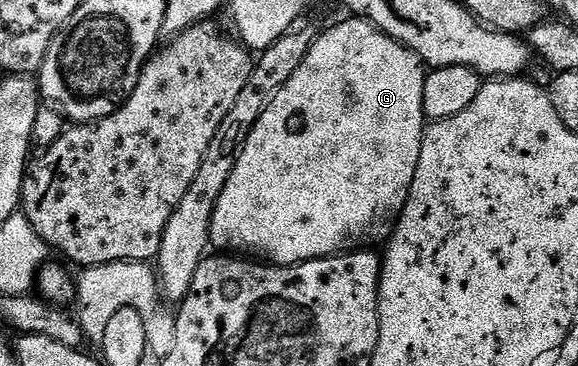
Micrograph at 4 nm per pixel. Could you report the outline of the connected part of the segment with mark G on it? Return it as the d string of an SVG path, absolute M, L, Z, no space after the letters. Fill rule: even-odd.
M351 16L349 20L332 26L327 33L319 32L315 36L314 44L304 63L300 63L296 75L292 75L292 79L288 79L288 83L280 87L276 99L268 103L256 127L252 127L252 135L248 135L248 143L244 143L244 151L240 151L236 171L232 171L232 179L228 179L228 187L224 187L224 195L220 195L220 203L216 203L216 211L212 215L210 243L215 250L253 255L271 265L298 265L301 261L315 261L355 247L369 246L366 245L369 241L385 242L394 232L398 215L408 203L412 179L416 179L416 163L420 163L422 136L425 135L428 124L424 115L424 83L428 69L411 49L382 33L371 21L355 16Z

